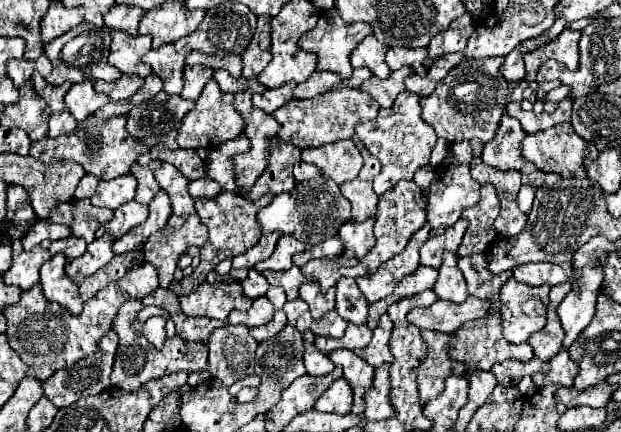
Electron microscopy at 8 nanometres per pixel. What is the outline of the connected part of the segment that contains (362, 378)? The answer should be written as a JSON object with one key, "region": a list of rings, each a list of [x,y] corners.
{"region":[[[352,350],[330,352],[330,360],[334,362],[334,366],[342,366],[344,368],[344,378],[352,384],[352,390],[354,390],[352,414],[360,416],[364,412],[364,394],[366,394],[366,390],[372,388],[374,368],[370,368],[370,364],[366,364]]]}

